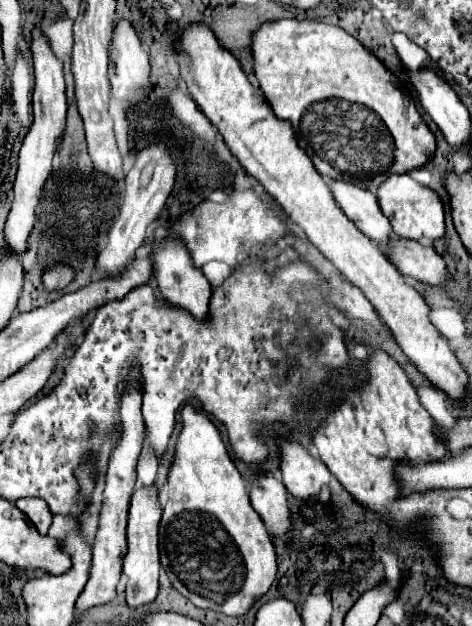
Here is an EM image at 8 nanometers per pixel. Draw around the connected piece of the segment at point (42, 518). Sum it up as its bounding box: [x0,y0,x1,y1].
[16,499,52,535]

